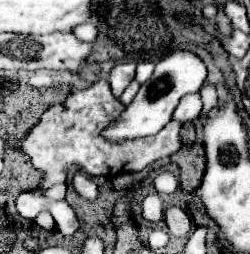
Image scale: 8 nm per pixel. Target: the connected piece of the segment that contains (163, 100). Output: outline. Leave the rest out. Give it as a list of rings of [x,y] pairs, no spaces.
[[[173,51],[171,55],[163,57],[157,63],[155,73],[151,75],[151,79],[141,85],[135,99],[107,127],[107,131],[101,131],[101,135],[109,141],[121,143],[125,139],[137,139],[137,137],[147,137],[147,135],[159,133],[171,121],[171,115],[173,115],[179,99],[183,95],[189,95],[189,93],[199,93],[199,89],[205,83],[205,77],[207,77],[207,69],[195,53],[191,53],[191,51]]]

